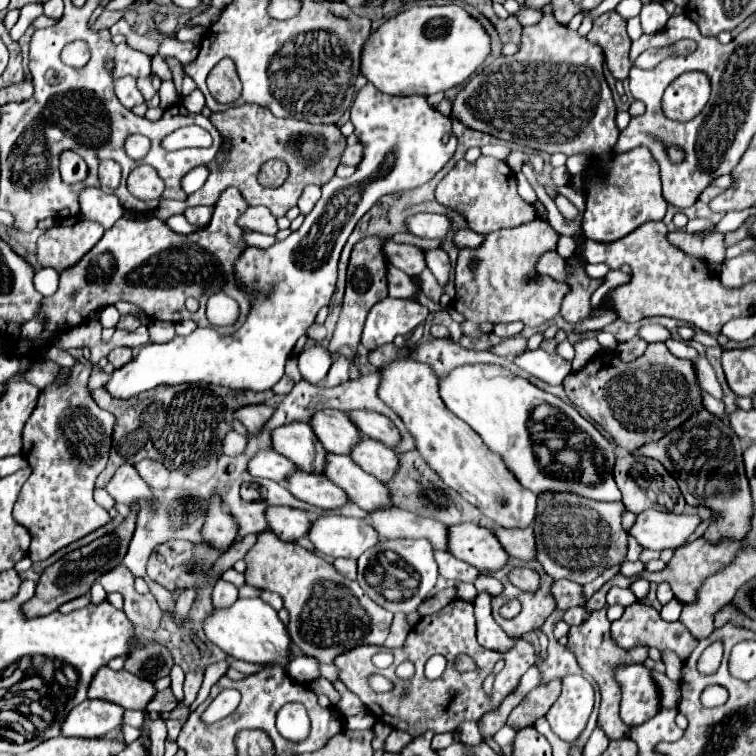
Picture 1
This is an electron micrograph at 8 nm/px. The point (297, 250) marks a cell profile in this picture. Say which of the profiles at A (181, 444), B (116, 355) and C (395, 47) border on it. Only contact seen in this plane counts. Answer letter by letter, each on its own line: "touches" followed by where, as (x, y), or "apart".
A: touches (182, 383)
B: touches (124, 363)
C: touches (395, 94)

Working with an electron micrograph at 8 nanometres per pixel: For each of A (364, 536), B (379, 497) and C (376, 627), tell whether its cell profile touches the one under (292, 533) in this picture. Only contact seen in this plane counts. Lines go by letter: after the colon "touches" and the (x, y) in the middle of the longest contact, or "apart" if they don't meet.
A: touches (310, 527)
B: apart
C: touches (279, 537)

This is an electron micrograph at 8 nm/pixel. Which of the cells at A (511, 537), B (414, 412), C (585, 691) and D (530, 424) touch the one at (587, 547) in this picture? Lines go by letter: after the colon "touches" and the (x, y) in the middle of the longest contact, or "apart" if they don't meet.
A: touches (535, 543)
B: touches (536, 511)
C: apart
D: touches (579, 495)

